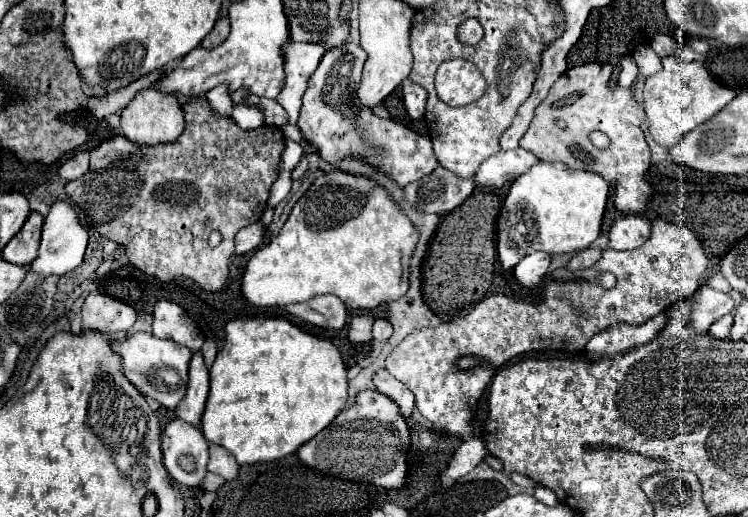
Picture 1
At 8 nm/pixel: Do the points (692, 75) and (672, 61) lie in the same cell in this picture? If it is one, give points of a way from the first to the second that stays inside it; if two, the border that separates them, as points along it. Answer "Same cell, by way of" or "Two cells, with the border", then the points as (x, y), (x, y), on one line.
Same cell, by way of (677, 69)

